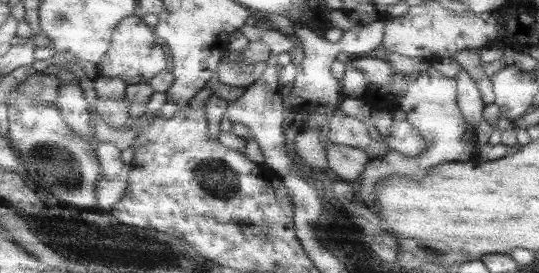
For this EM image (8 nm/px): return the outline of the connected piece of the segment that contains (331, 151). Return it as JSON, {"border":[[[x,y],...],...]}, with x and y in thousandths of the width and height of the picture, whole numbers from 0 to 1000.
{"border":[[[605,509],[605,586],[609,634],[618,634],[623,656],[657,663],[670,641],[685,575],[677,557],[635,531],[618,531]]]}

